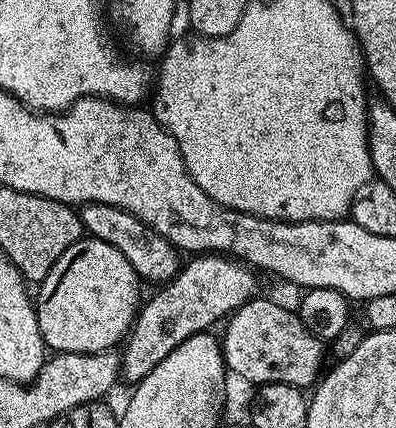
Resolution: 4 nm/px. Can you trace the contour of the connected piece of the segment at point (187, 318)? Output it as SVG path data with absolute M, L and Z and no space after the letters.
M201 253L190 259L193 260L188 260L174 279L142 302L129 328L123 343L125 349L119 353L121 375L129 385L143 381L175 345L183 345L192 335L208 332L216 319L224 320L258 294L254 268L244 262L224 253Z

